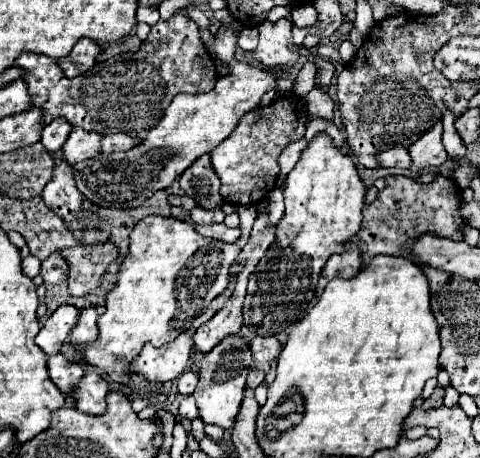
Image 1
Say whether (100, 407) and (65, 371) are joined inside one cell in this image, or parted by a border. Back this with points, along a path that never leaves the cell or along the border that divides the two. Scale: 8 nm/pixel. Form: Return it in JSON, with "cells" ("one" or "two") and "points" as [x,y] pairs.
{"cells":"two","points":[[74,405],[77,401],[77,398],[75,398],[73,392],[75,391],[75,388],[78,388],[79,380],[82,380],[82,377],[86,373]]}

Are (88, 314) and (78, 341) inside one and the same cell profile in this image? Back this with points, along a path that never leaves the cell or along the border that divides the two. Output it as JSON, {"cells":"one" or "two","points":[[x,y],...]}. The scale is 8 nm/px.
{"cells":"one","points":[[82,328]]}

